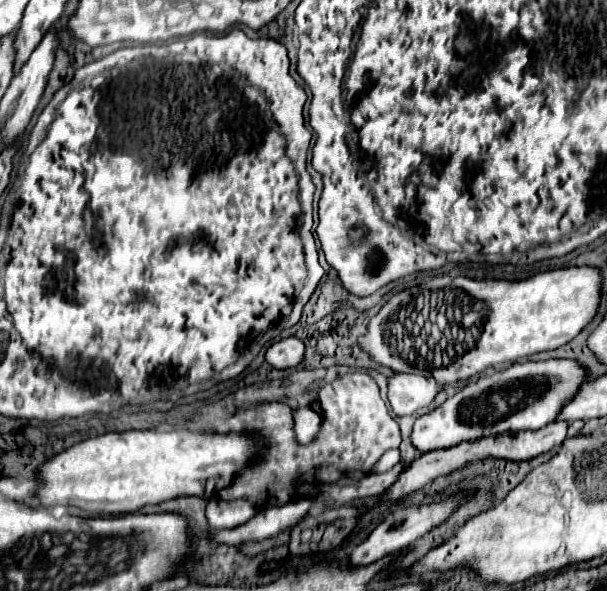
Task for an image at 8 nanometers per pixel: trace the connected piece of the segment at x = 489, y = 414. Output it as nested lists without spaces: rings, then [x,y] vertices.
[[[544,360],[544,362],[524,362],[524,364],[512,364],[506,370],[482,376],[478,382],[464,386],[458,390],[452,398],[448,398],[442,406],[436,410],[420,416],[414,422],[412,428],[412,444],[420,452],[432,452],[438,448],[450,448],[458,446],[460,442],[472,442],[482,436],[494,436],[494,434],[504,434],[506,430],[538,430],[550,422],[554,422],[554,414],[562,408],[562,402],[578,390],[582,382],[586,382],[586,370],[578,366],[574,360]]]

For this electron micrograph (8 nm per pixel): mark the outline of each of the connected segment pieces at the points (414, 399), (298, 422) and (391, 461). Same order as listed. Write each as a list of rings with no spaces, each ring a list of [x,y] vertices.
[[[394,374],[388,378],[388,402],[398,416],[414,414],[418,408],[428,406],[436,392],[434,378],[418,374]]]
[[[296,408],[294,410],[294,432],[296,432],[296,440],[300,444],[308,444],[314,434],[318,432],[320,426],[320,416],[310,410],[310,408]]]
[[[388,450],[378,462],[376,462],[376,466],[372,468],[372,472],[386,472],[386,470],[390,470],[394,464],[398,464],[400,462],[400,450]]]

